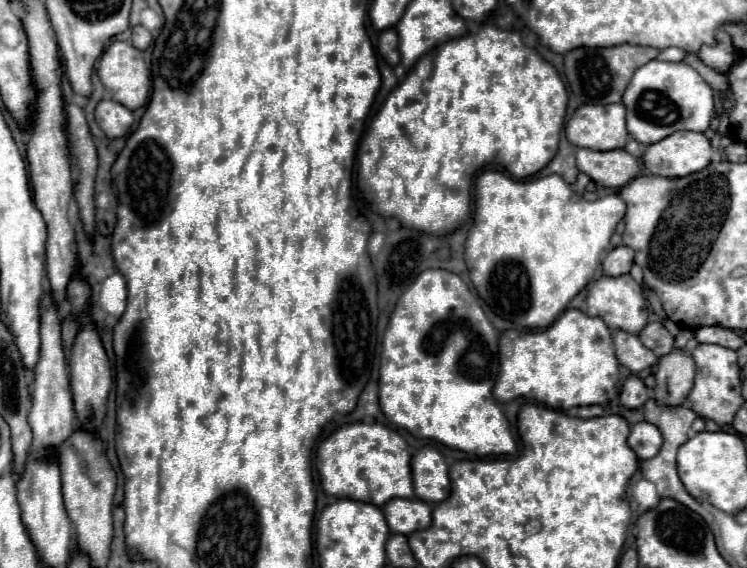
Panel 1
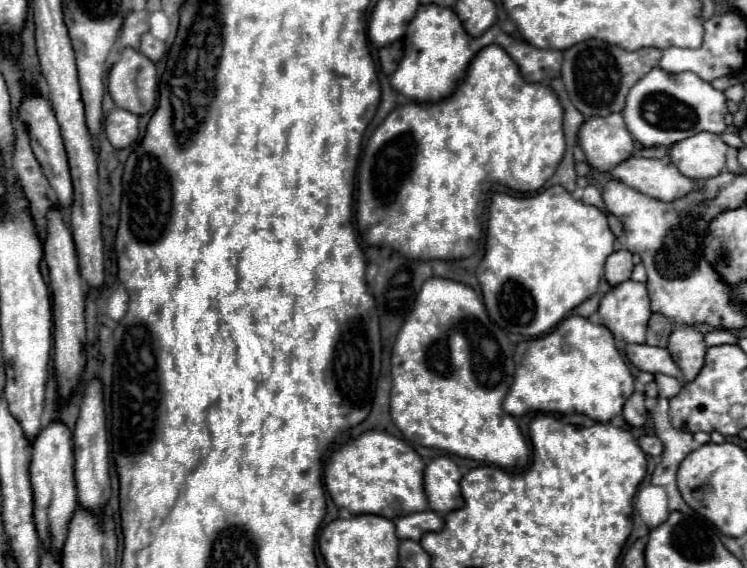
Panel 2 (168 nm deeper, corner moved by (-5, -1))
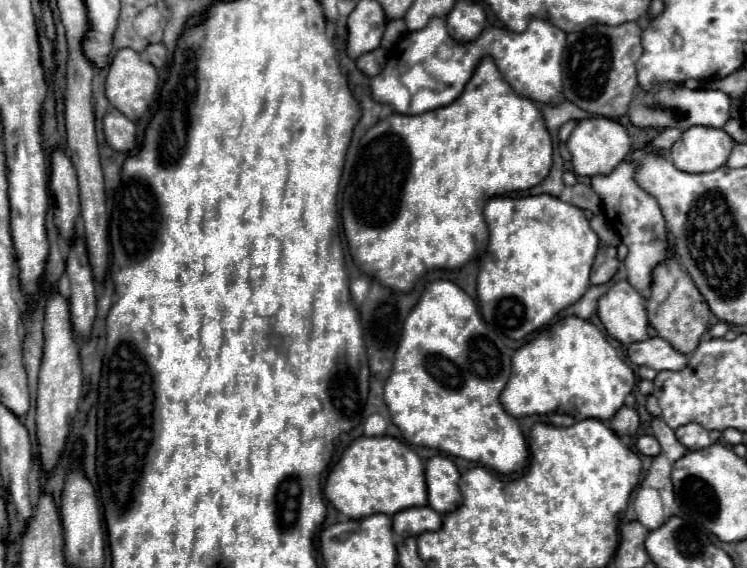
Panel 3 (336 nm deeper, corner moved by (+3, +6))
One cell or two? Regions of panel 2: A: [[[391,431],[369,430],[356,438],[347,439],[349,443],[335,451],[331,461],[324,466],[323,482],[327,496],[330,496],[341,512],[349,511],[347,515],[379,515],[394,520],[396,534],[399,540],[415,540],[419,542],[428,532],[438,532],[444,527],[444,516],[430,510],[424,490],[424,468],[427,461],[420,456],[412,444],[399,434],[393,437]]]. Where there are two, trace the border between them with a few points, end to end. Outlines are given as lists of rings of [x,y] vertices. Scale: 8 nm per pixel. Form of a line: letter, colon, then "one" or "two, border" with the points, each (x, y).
A: two, border (429, 510), (410, 511), (407, 514), (399, 515), (394, 520)

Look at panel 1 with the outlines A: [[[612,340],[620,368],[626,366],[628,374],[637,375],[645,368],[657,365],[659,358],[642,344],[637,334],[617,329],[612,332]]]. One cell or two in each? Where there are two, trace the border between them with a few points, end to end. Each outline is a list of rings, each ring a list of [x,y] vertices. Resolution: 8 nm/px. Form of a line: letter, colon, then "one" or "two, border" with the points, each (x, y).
A: one

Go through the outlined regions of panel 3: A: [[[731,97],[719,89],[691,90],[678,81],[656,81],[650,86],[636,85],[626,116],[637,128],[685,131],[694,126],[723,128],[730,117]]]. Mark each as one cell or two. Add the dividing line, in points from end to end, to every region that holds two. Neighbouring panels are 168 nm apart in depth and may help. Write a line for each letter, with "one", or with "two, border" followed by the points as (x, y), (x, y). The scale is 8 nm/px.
A: one

